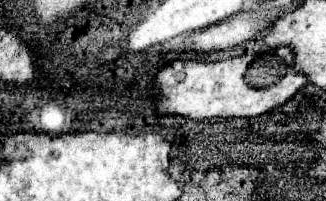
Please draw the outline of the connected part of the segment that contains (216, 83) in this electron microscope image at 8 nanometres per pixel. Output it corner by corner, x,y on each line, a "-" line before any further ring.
290,46
268,48
260,54
244,54
222,62
174,60
164,70
160,70
154,80
160,96
156,108
160,114
180,114
192,120
214,116
252,118
268,114
292,100
294,94
308,82
302,72
292,70
292,64
294,52

